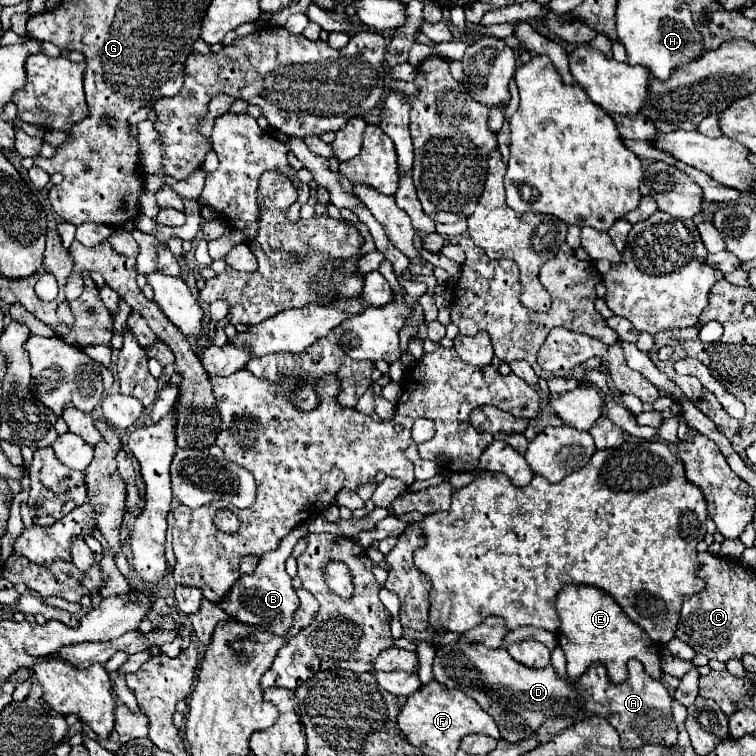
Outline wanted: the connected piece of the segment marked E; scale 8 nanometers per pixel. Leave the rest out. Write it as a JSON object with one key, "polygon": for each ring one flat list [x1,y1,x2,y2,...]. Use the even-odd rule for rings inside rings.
{"polygon":[[566,585,558,593,556,609,562,621,558,645,566,653,570,679,578,679,592,663,600,661,606,665,610,679,614,683,622,683,626,679,630,659,638,659,652,679,661,679,658,645,650,643,644,629,628,619,622,607,604,589,592,585]]}

